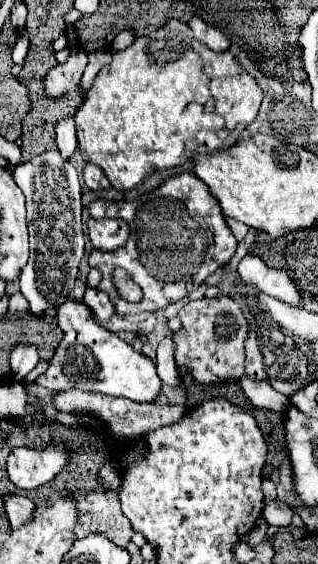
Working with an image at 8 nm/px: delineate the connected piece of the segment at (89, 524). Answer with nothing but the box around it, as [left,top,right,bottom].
[74,490,134,548]

